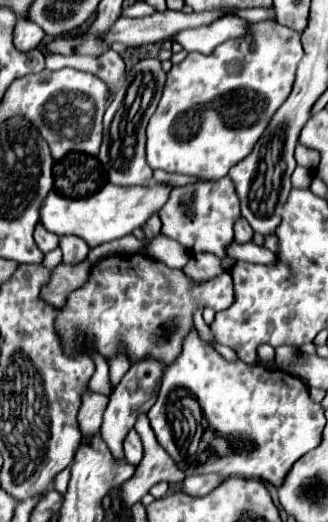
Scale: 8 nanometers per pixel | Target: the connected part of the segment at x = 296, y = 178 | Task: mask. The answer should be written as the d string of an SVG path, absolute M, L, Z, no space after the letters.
M296 167L292 175L292 185L294 187L308 187L312 181L312 171L308 167Z

